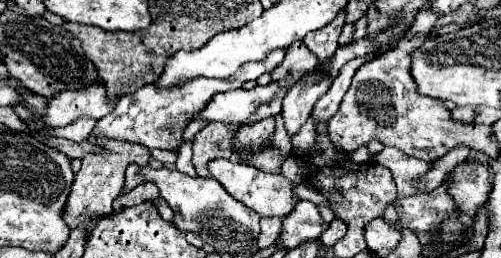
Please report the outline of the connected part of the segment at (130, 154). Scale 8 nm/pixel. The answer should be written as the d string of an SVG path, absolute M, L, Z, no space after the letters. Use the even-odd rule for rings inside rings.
M88 137L88 141L102 145L106 149L106 153L102 155L86 155L82 159L82 167L74 177L72 183L72 191L68 197L68 203L62 211L62 219L70 225L70 229L76 229L80 225L88 225L88 231L92 231L96 227L96 223L106 217L108 213L112 213L112 201L120 195L122 185L124 185L124 171L130 163L139 166L146 166L150 159L150 151L148 147L136 145L136 143L116 143L116 141L96 141L96 137Z

